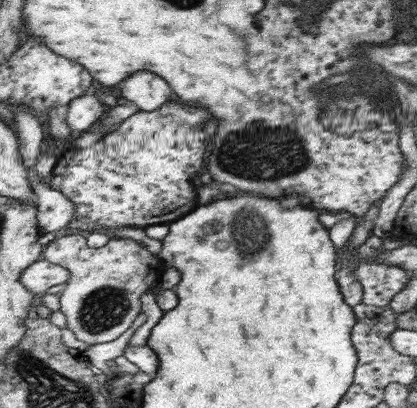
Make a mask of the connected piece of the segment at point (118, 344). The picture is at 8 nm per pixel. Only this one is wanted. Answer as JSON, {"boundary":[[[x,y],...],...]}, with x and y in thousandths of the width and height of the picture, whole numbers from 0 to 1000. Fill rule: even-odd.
{"boundary":[[[345,765],[336,767],[321,787],[321,797],[293,819],[293,826],[266,836],[264,841],[237,841],[235,846],[211,848],[206,860],[213,865],[216,885],[225,887],[225,900],[242,907],[259,929],[269,929],[276,919],[261,909],[254,890],[276,882],[281,875],[297,873],[302,853],[309,848],[309,836],[329,809],[353,782]]]}

